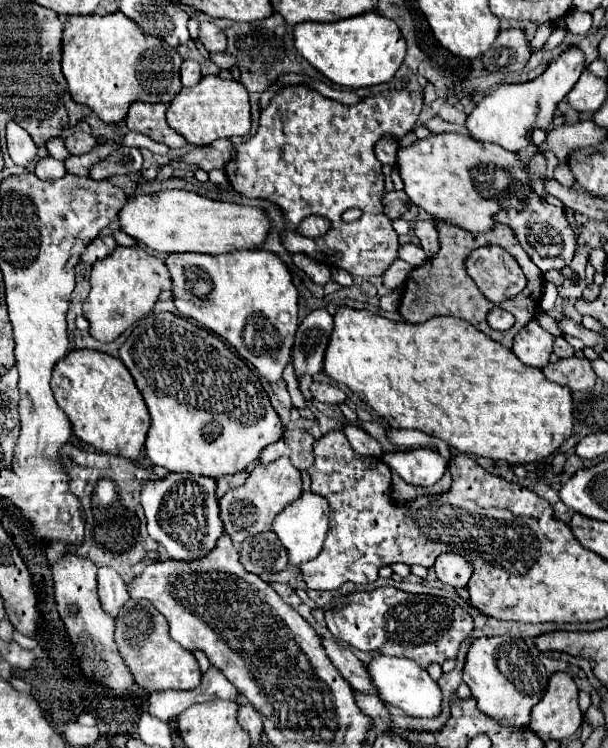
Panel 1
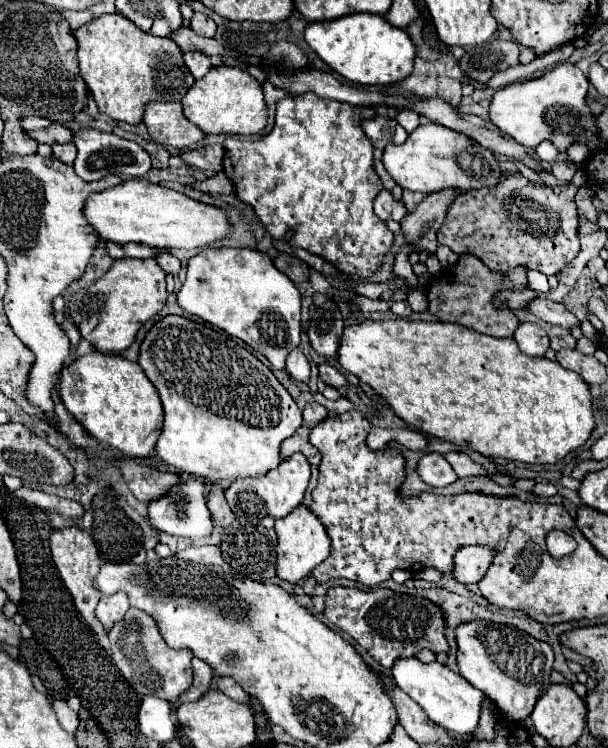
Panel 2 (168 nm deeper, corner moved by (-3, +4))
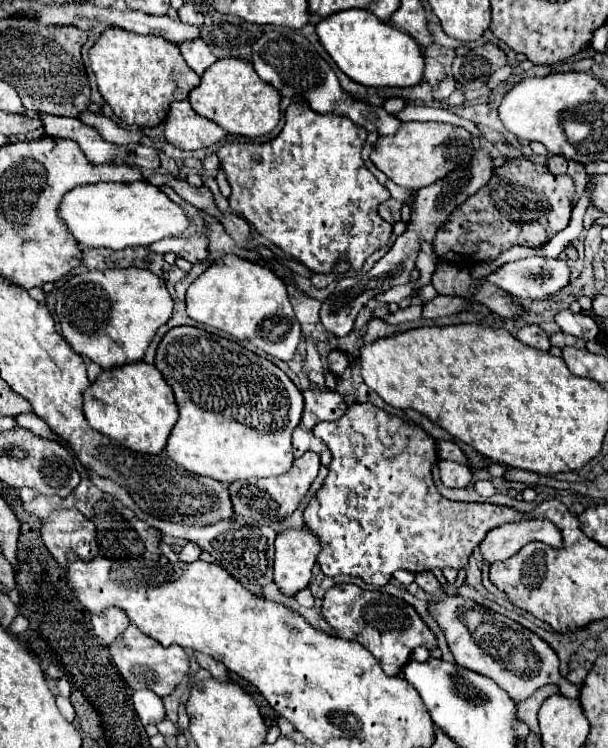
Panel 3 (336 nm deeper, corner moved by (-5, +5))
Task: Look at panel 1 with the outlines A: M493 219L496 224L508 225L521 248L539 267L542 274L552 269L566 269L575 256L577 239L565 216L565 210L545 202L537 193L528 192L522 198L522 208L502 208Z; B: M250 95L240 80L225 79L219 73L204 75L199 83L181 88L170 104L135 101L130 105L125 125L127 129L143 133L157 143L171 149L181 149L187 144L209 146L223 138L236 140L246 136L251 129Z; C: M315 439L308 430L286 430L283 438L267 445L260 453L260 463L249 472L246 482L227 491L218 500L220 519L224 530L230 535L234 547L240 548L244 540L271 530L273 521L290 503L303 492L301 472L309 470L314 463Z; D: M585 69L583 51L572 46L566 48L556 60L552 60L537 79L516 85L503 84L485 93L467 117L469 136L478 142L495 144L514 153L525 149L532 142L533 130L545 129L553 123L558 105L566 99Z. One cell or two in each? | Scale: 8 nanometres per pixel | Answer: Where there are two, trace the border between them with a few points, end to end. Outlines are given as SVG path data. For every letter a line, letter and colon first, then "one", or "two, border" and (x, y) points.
A: one
B: two, border (168, 104), (165, 111), (166, 121), (188, 143)
C: two, border (260, 463), (267, 464), (276, 458), (285, 456), (300, 472)
D: one

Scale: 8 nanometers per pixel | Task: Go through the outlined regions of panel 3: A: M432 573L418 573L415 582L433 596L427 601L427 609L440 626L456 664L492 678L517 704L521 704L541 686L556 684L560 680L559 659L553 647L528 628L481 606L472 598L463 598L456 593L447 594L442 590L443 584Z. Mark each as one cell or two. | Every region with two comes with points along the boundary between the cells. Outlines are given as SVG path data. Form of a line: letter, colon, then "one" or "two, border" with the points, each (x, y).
A: one

